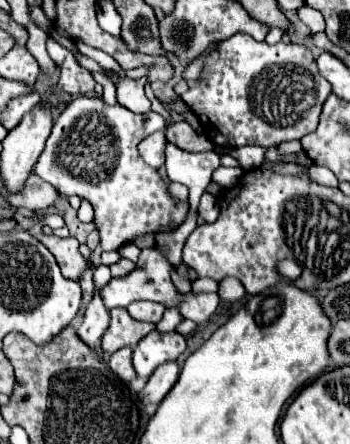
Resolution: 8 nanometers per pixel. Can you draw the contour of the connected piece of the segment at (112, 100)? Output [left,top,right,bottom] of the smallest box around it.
[95,72,117,104]

